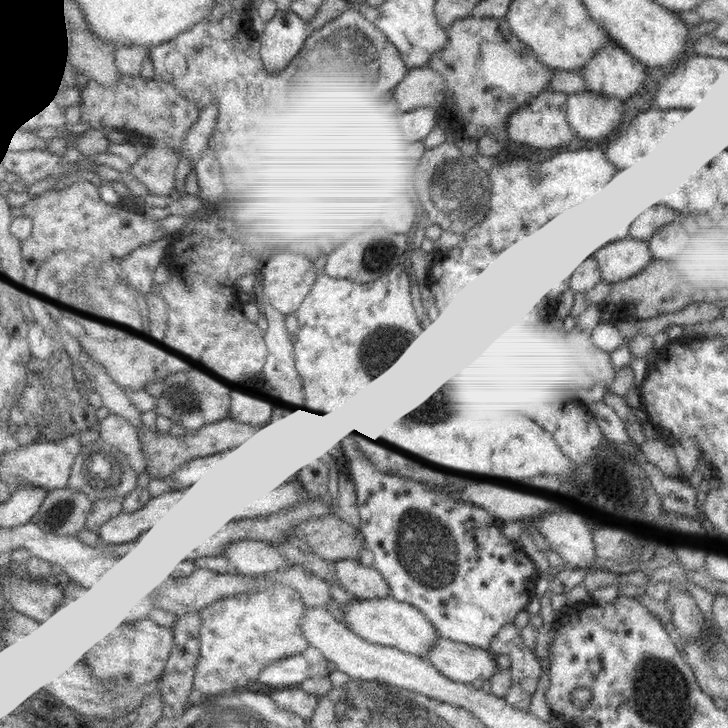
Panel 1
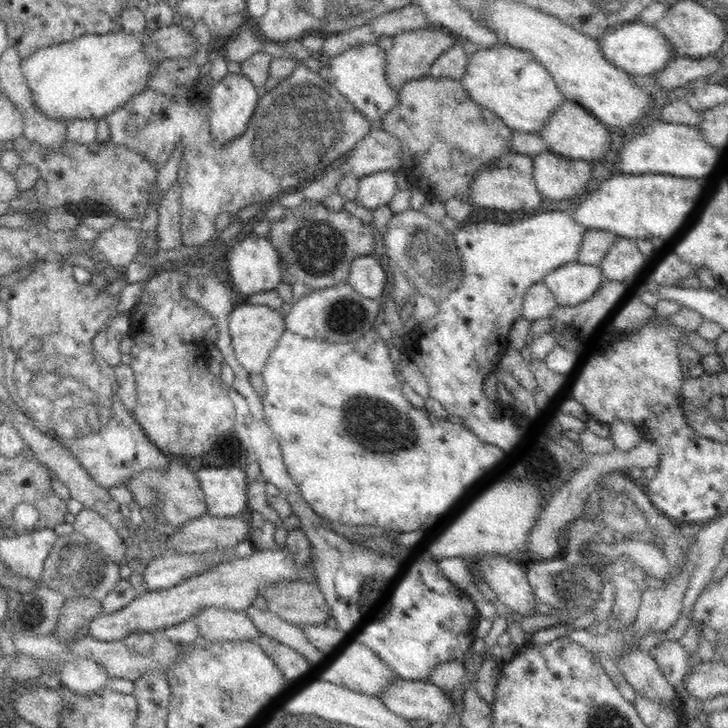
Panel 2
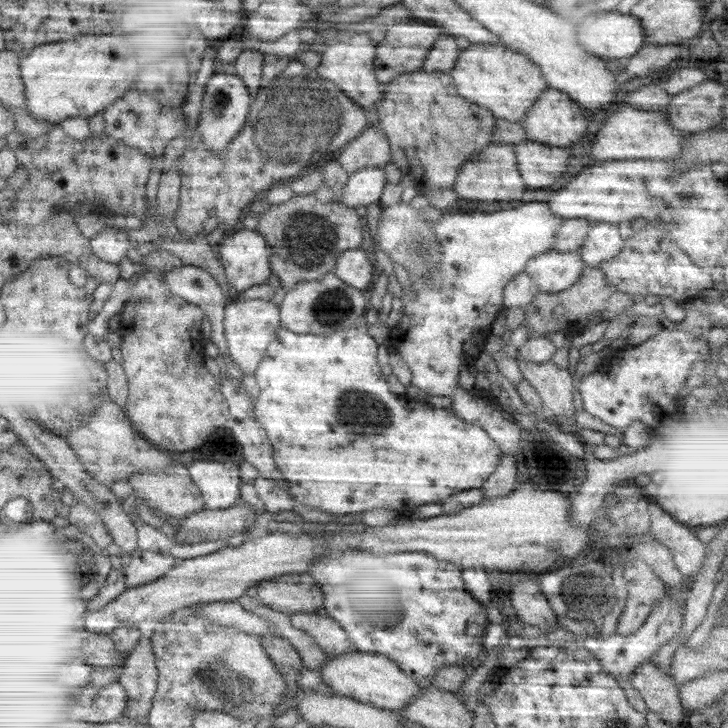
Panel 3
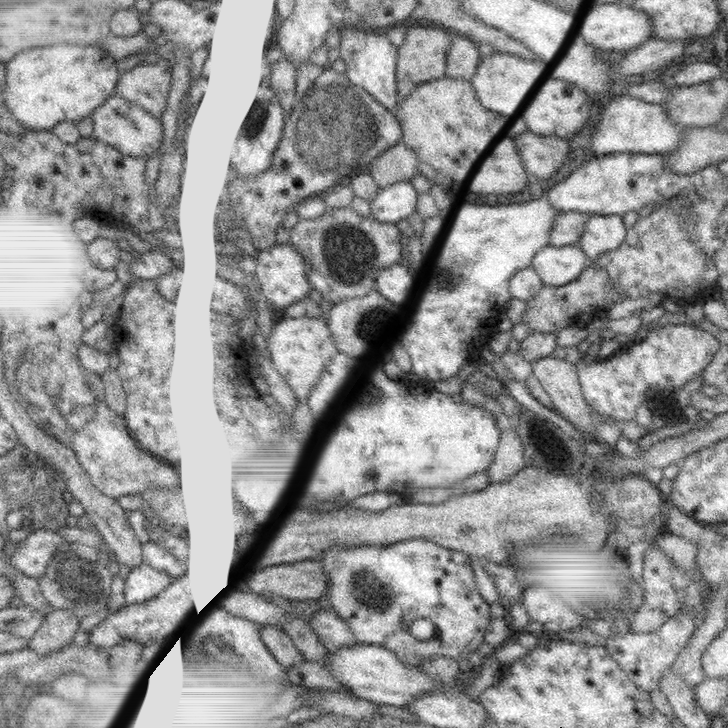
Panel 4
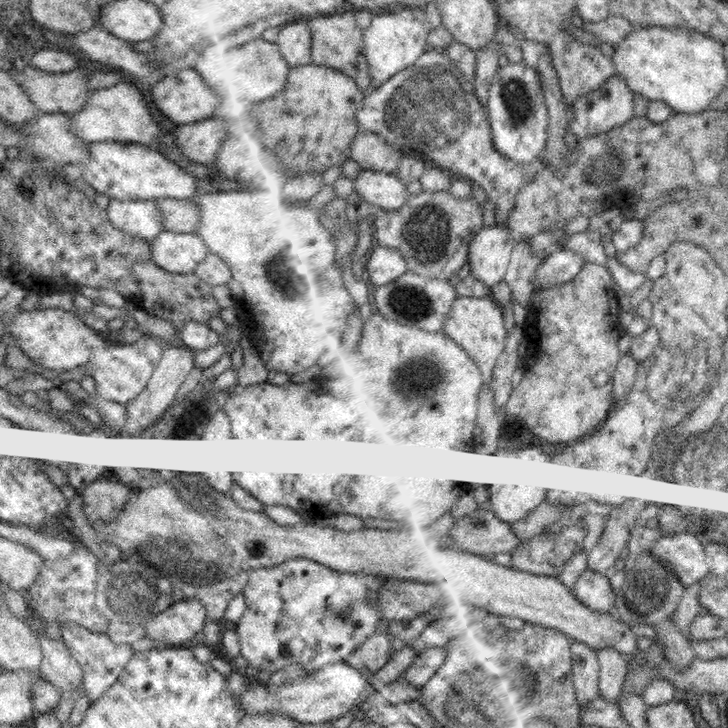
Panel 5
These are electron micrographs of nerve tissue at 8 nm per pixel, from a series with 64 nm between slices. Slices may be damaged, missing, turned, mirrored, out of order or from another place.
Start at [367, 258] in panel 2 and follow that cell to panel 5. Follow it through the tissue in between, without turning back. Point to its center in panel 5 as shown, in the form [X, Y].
[385, 265]

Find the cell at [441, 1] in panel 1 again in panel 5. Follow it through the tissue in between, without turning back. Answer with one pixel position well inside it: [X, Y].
[337, 43]

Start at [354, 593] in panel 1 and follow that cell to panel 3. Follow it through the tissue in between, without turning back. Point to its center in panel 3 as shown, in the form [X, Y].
[327, 634]

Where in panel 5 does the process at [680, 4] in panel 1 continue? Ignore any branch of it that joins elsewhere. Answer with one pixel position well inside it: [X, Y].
[134, 20]

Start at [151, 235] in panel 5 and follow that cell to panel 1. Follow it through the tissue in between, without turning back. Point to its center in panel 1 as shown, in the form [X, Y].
[665, 244]

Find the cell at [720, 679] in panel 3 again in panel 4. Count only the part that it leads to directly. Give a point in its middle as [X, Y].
[710, 696]

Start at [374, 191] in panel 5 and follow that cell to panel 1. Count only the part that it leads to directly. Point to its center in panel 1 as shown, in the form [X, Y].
[416, 125]

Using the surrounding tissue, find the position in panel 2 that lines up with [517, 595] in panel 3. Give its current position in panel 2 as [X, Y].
[506, 586]

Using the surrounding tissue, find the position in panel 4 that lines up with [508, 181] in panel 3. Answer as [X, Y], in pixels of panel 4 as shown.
[516, 175]

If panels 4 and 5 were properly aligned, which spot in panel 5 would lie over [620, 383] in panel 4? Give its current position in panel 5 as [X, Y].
[112, 368]

